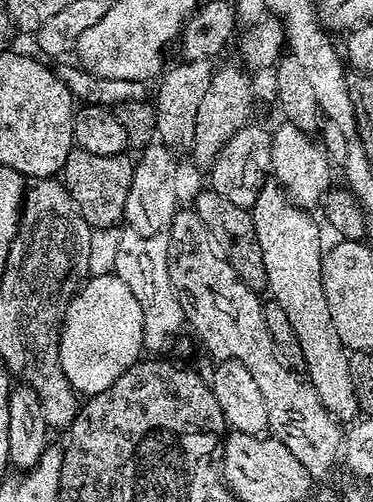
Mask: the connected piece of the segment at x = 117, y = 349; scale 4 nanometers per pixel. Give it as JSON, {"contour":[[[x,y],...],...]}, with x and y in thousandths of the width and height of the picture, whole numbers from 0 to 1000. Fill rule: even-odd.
{"contour":[[[306,546],[244,550],[212,570],[201,592],[185,602],[180,624],[169,629],[169,655],[158,661],[158,703],[164,705],[164,737],[174,737],[174,753],[185,753],[193,773],[225,791],[271,785],[271,777],[292,777],[335,737],[346,737],[375,715],[386,699],[381,669],[381,618],[357,580]]]}

